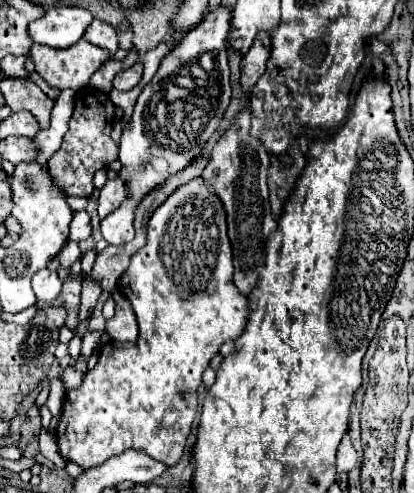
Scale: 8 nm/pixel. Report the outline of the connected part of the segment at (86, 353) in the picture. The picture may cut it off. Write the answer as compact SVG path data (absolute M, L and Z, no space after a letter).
M98 331L88 332L86 336L82 339L82 348L81 355L83 355L87 360L98 345L98 341L100 341L101 333Z

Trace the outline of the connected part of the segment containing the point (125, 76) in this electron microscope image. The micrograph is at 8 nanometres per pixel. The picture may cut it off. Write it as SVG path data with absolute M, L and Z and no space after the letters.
M138 60L132 68L128 68L128 70L120 72L120 74L116 74L112 86L114 86L116 90L120 90L120 92L132 90L132 88L142 80L142 70L144 70L144 66L142 66L142 62Z

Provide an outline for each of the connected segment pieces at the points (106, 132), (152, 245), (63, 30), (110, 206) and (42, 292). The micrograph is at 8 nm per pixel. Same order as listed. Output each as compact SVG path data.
M90 86L78 92L78 100L74 106L74 114L70 118L68 132L64 134L64 142L60 150L52 156L52 180L68 196L90 198L94 190L92 184L94 172L116 160L116 142L110 138L112 122L114 122L114 104L104 92L98 92Z
M194 178L170 194L152 214L148 222L148 244L132 256L128 270L118 282L118 290L132 302L136 312L140 324L138 340L136 343L112 340L104 344L94 370L84 374L78 388L66 392L60 424L56 428L56 440L64 460L88 470L128 448L136 448L166 466L178 464L196 416L196 390L202 384L202 372L224 342L236 340L244 332L248 320L248 302L232 284L232 270L232 248L226 236L226 218L220 198L208 190L202 178Z
M54 6L42 18L28 24L28 34L35 43L63 49L76 44L90 22L92 14L84 8Z
M112 178L100 190L100 198L98 198L100 220L106 218L112 210L116 210L116 206L120 206L120 202L124 202L124 182L118 182L118 178Z
M44 268L32 276L32 288L34 288L38 302L46 304L46 302L52 302L54 298L58 298L60 288L62 288L62 280L58 278L58 272Z

